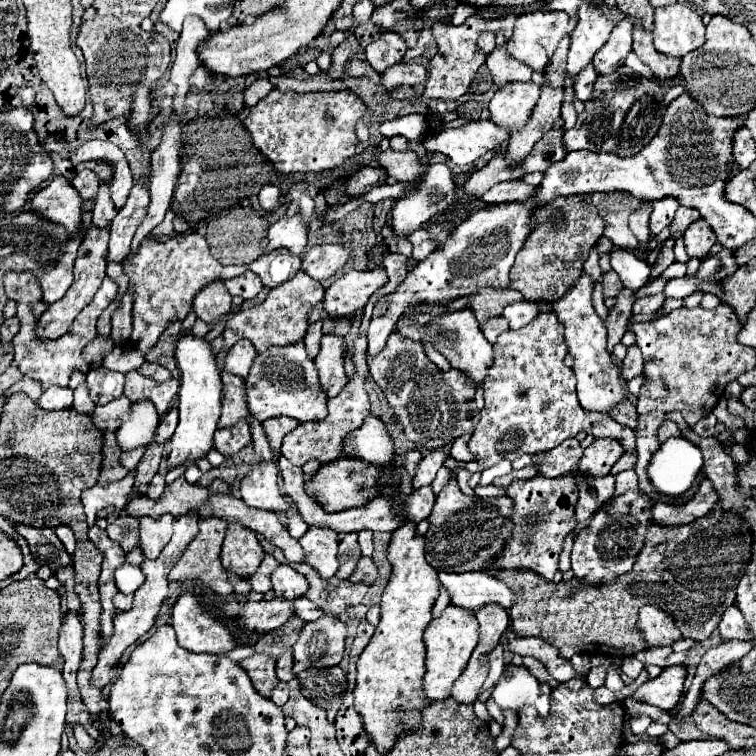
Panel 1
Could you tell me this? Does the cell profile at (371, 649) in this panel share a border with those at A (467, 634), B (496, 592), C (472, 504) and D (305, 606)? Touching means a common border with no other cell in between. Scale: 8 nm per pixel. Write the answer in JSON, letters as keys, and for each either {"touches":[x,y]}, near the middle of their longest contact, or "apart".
{"A":{"touches":[424,663]},"B":{"touches":[437,578]},"C":{"touches":[425,555]},"D":"apart"}

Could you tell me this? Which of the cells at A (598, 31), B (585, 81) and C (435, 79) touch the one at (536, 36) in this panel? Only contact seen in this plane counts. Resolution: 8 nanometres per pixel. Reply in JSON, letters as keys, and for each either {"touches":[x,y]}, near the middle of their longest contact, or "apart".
{"A":{"touches":[578,22]},"B":"apart","C":{"touches":[513,28]}}

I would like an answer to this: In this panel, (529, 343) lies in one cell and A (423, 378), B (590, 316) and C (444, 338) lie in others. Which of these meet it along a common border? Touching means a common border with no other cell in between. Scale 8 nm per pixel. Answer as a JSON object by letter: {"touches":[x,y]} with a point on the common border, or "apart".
{"A":{"touches":[477,422]},"B":{"touches":[578,400]},"C":{"touches":[489,365]}}

